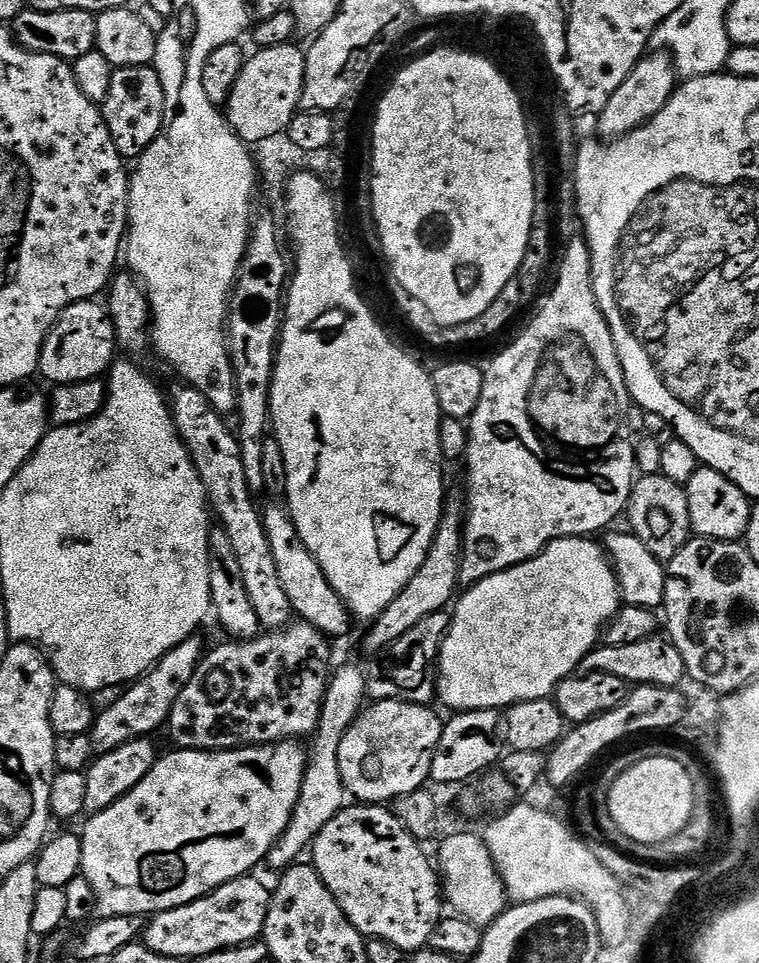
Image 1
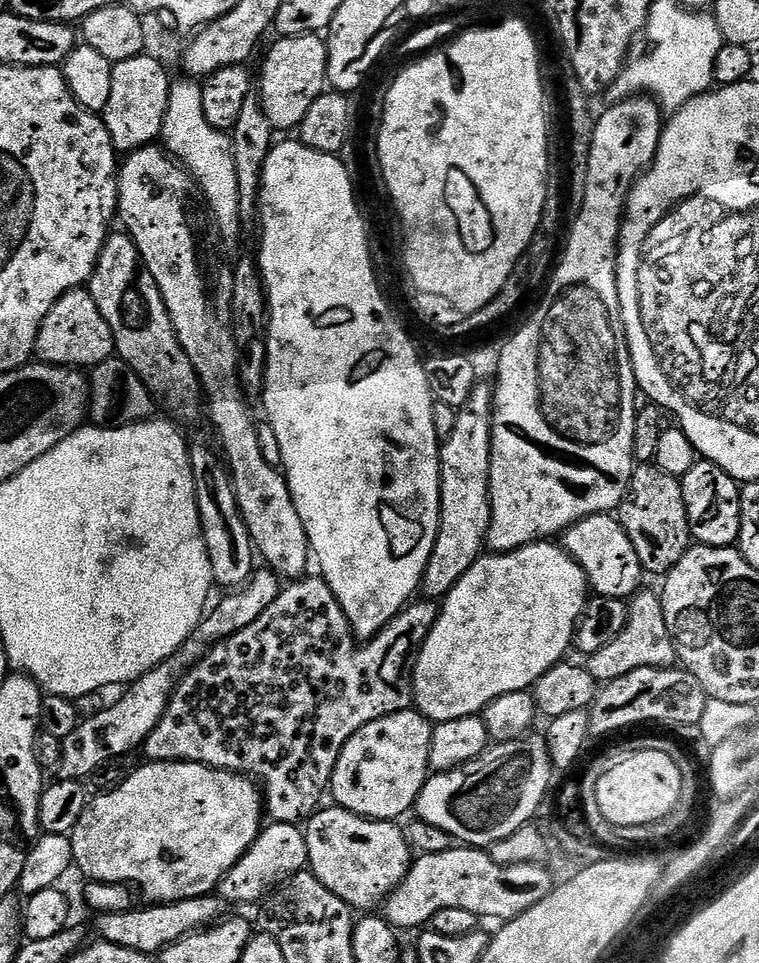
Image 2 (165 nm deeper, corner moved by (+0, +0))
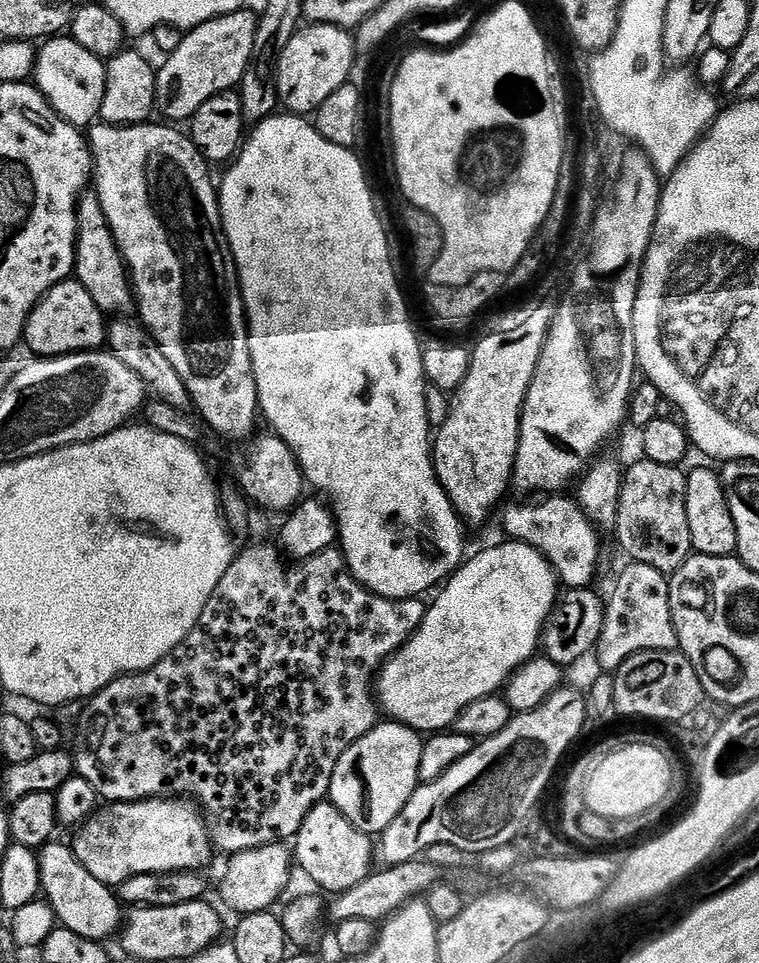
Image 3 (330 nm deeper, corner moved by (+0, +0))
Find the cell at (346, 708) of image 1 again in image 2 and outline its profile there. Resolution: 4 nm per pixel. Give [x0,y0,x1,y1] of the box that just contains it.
[218,823,307,904]

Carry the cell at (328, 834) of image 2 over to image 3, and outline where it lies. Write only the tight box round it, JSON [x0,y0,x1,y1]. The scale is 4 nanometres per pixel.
[294,802,374,894]

